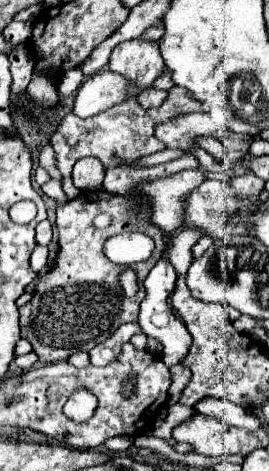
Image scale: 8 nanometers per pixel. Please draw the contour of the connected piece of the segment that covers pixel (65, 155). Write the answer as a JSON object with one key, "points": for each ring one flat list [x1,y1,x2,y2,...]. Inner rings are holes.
{"points":[[172,87,170,93,168,93,168,99,160,105,160,107,154,107,154,109,144,109,136,99,126,99,94,117,88,117,88,119,80,119,76,117,74,113,68,113,60,127,56,129,56,133,52,135,50,139,50,145,56,153,56,163,58,163,58,169,62,173,62,187,64,187,64,193,72,199,78,195,78,189,74,187,72,183,72,167,74,163,80,159,80,157,98,157,106,169,110,167,116,167,118,165,118,159,124,159,124,161,136,161,144,155,150,155,150,153,156,153,156,151,162,151,164,145,154,137,154,127,160,125,162,121,168,121,170,117,174,115,180,115,180,113,190,113,190,111,206,111,206,103,194,99,194,95,188,91,188,89,182,89,182,87]]}

